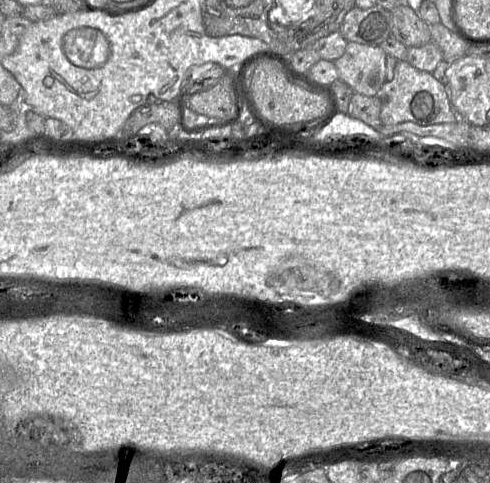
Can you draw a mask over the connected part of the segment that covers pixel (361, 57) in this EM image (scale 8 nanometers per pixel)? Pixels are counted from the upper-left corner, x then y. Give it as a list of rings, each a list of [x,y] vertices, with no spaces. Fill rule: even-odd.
[[[347,42],[343,55],[334,60],[338,77],[354,92],[375,96],[386,80],[386,53],[379,45]]]

